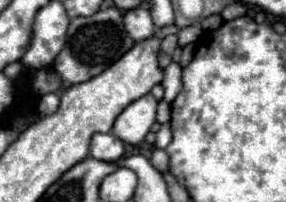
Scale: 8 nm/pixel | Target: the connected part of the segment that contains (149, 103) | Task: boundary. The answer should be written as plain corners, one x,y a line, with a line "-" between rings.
152,93
132,101
114,121
112,133
120,137
124,143
138,145
146,133
150,131
152,123
156,121
156,99

